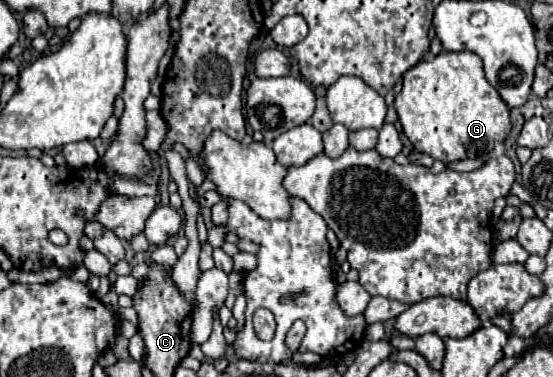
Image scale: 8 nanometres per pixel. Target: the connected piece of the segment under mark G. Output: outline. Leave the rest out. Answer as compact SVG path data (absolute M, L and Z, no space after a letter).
M440 52L438 56L430 56L430 58L424 58L420 64L416 64L414 68L410 68L404 78L402 78L402 90L400 94L396 94L396 100L394 100L394 108L398 112L398 120L402 124L402 130L404 134L408 136L408 140L412 142L412 146L418 150L418 152L424 152L424 154L430 154L434 158L438 158L438 154L446 156L448 162L458 162L458 160L464 160L464 158L478 158L482 154L488 154L494 150L496 144L504 142L504 138L508 136L510 132L510 110L508 106L502 102L500 94L496 92L496 88L492 88L484 76L484 68L482 68L482 60L474 54L474 52Z

